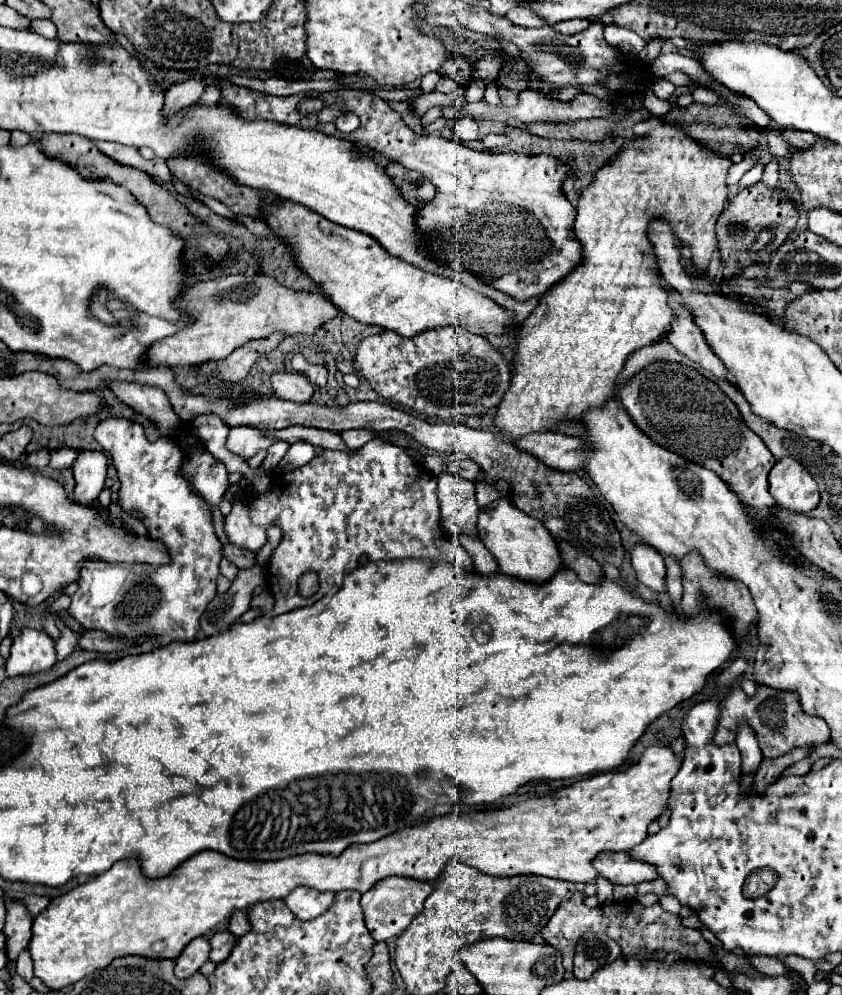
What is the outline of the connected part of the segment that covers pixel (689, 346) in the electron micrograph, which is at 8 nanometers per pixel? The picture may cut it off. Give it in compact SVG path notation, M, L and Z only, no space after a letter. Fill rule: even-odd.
M677 295L669 299L669 305L677 311L677 323L673 323L673 331L667 335L667 341L685 357L699 363L703 369L711 371L717 379L727 381L727 369L719 361L719 357L713 353L713 349L707 345L703 331L693 323L693 317L687 307L677 305Z

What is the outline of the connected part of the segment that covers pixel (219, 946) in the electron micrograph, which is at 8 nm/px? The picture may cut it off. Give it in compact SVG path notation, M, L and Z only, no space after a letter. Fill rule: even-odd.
M229 931L215 933L215 935L211 937L211 941L209 941L209 943L211 943L211 955L209 955L209 959L211 959L213 963L225 961L225 959L229 957L235 941L237 941L237 937L235 937L233 933L229 933Z

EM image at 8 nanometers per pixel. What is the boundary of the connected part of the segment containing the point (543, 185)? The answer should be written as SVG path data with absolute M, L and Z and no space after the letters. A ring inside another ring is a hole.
M227 81L219 87L223 91L219 105L233 107L245 121L267 119L361 143L405 169L423 173L437 189L435 197L419 209L415 219L415 227L421 231L421 239L425 239L425 253L435 263L471 271L481 283L495 291L511 295L517 301L541 297L551 283L557 283L557 279L577 263L577 255L581 255L581 247L573 235L575 207L561 189L563 181L569 177L569 165L557 157L475 151L445 137L419 135L409 129L401 115L381 97L369 91L309 91L305 95L323 99L325 109L299 117L297 123L297 103L301 95L277 97ZM341 111L357 113L361 127L353 133L341 133L335 125Z

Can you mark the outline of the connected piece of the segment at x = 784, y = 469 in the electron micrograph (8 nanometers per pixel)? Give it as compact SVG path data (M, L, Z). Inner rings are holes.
M785 457L773 465L769 473L769 493L779 507L795 513L807 515L819 505L815 479L793 457Z

